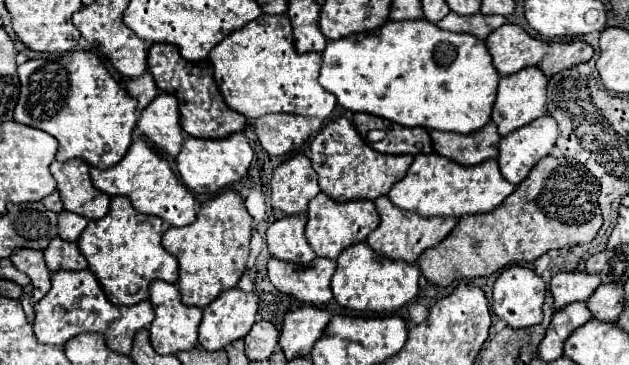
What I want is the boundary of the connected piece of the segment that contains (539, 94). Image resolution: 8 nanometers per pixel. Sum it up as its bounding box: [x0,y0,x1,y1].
[491,67,547,137]

